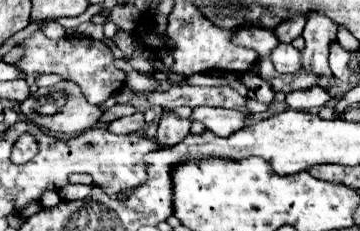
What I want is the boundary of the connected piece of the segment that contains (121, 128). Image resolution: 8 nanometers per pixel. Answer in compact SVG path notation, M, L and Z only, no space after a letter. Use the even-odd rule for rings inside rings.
M136 112L136 114L126 116L126 118L118 118L118 120L108 124L108 130L114 134L134 134L134 132L140 132L144 128L146 128L146 120L144 120L142 112Z

